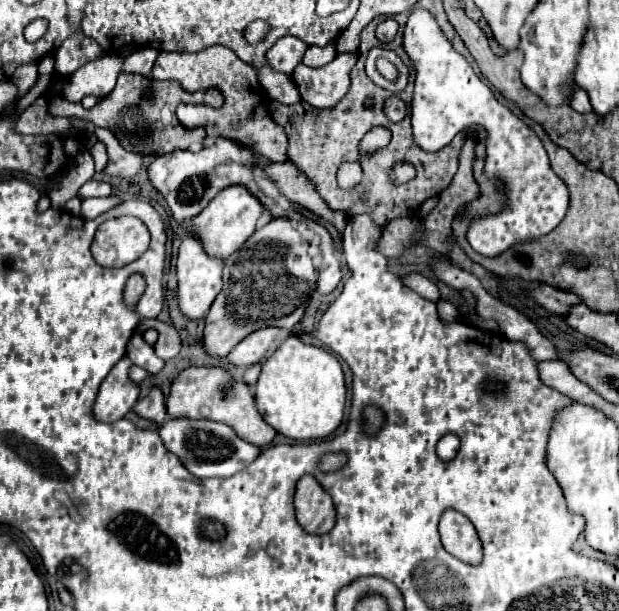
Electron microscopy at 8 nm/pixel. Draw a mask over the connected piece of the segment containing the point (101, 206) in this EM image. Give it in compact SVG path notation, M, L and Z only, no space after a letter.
M109 195L109 197L103 197L103 199L85 199L83 201L83 217L87 217L87 219L95 219L95 217L99 217L101 213L105 213L105 211L109 211L109 209L113 209L113 205L117 207L117 205L121 205L123 203L123 199L121 197L115 197L115 195Z

